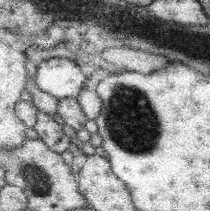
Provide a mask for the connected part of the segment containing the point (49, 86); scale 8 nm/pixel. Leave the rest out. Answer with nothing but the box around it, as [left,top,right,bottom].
[31,56,89,101]

